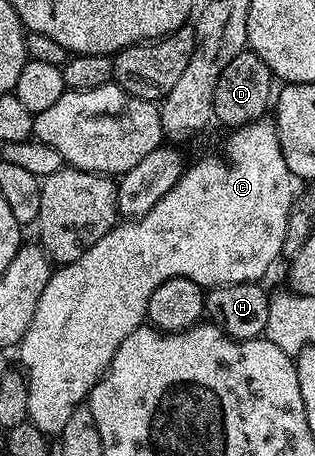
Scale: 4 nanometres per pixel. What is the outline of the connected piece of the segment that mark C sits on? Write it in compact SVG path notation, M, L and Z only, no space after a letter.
M261 117L255 123L247 123L244 127L235 128L229 135L232 136L229 137L228 144L224 147L224 159L204 159L201 163L194 164L193 167L191 164L174 185L174 189L170 189L170 193L166 193L166 197L162 197L162 201L158 201L158 205L154 205L154 209L150 209L150 213L146 213L141 219L117 222L116 226L106 233L106 237L102 237L97 243L90 245L90 249L86 249L86 253L82 253L82 257L78 257L78 261L70 261L57 266L53 270L50 281L46 281L46 289L42 289L42 297L38 297L38 309L34 309L34 317L18 344L21 363L19 366L28 380L27 422L33 423L43 435L59 437L62 429L66 429L66 421L70 421L70 413L74 413L74 409L87 400L94 385L108 372L110 361L114 361L114 353L118 353L118 345L122 345L122 341L126 341L126 337L130 337L130 333L134 333L134 329L145 326L148 318L148 302L154 289L158 289L158 285L171 279L189 279L205 289L225 287L231 283L255 283L263 280L263 275L271 269L272 262L276 258L281 258L294 198L294 190L292 191L294 177L286 165L286 157L282 157L282 145L278 141L276 124L271 118Z

